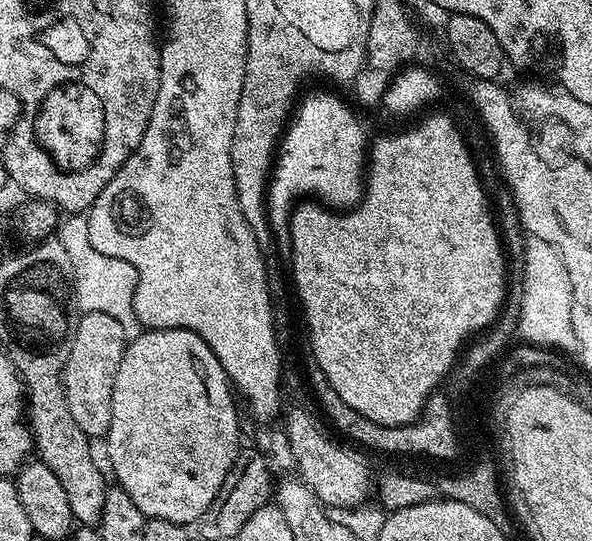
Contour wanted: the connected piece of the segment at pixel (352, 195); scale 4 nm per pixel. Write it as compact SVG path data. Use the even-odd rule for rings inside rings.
M311 92L305 96L298 101L281 137L277 159L273 164L273 175L267 186L267 221L275 239L274 255L279 256L283 266L290 265L293 258L291 211L296 203L304 198L314 198L318 203L336 210L354 208L363 198L365 169L369 164L369 136L367 140L367 128L359 121L358 114L354 112L356 109L331 92Z

